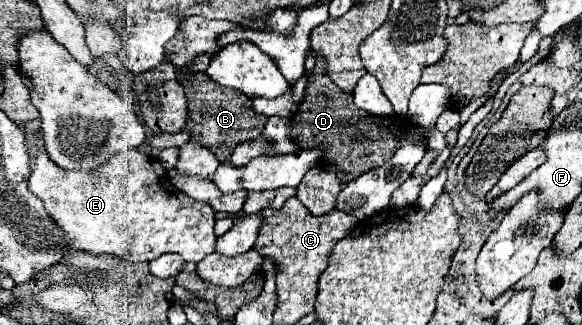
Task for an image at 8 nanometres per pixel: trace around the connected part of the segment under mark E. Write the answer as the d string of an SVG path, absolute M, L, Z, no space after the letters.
M40 148L28 188L44 202L76 250L112 254L128 262L150 262L166 252L180 254L186 262L200 262L216 250L212 206L172 186L162 164L138 150L114 154L92 172L70 172L54 164Z

